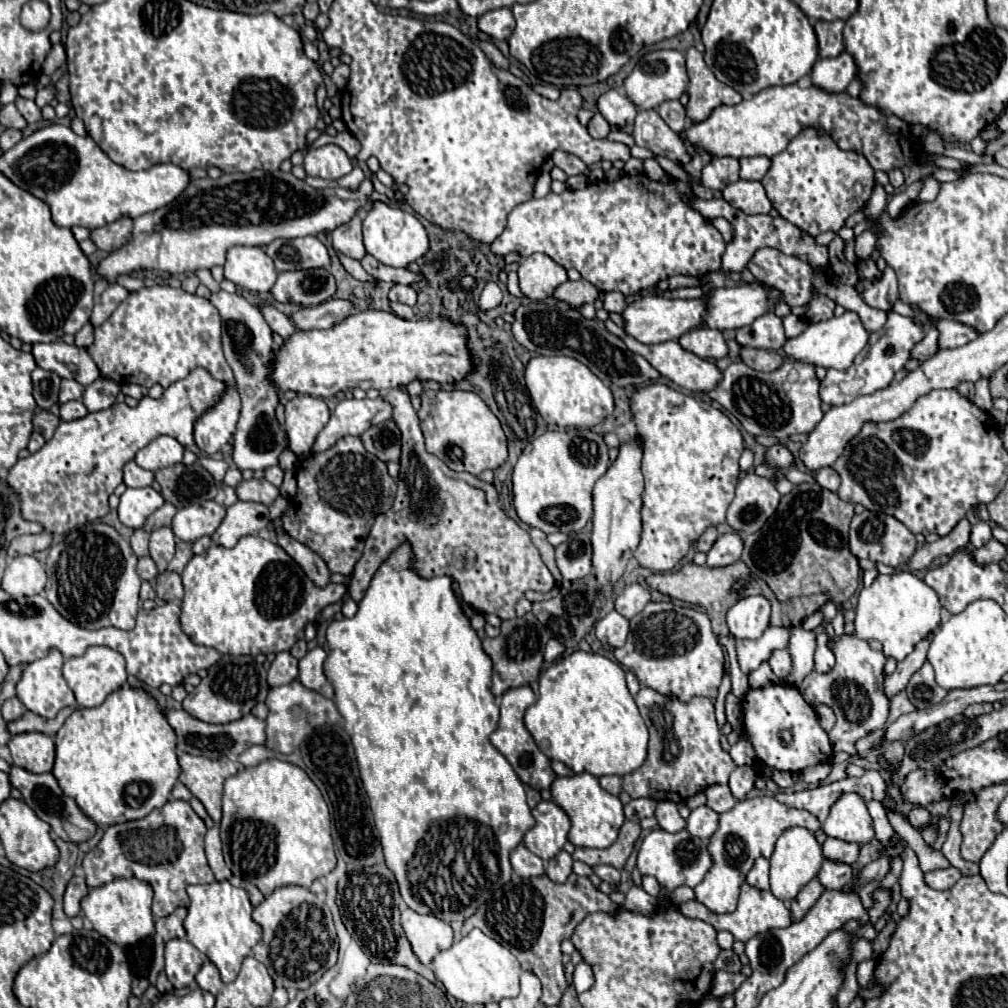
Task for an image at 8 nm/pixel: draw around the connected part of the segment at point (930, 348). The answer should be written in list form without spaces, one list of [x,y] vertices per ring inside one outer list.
[[[929,327],[927,329],[927,333],[925,333],[925,337],[913,347],[913,351],[911,351],[911,359],[915,359],[915,361],[925,361],[925,359],[929,359],[931,355],[935,355],[935,351],[937,351],[937,329],[935,327]]]

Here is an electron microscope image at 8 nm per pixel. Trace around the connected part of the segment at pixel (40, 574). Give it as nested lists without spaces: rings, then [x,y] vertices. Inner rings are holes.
[[[21,555],[9,561],[1,587],[13,597],[39,595],[45,589],[47,575],[33,555]]]

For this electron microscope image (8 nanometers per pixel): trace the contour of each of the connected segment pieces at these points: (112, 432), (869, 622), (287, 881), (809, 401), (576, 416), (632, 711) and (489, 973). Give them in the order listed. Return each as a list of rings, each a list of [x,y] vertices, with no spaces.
[[[193,369],[187,379],[175,381],[171,387],[167,387],[159,399],[143,397],[137,407],[115,403],[107,411],[89,413],[87,417],[75,421],[61,421],[55,429],[55,435],[37,453],[29,455],[27,459],[19,459],[7,473],[7,485],[17,493],[21,501],[21,517],[25,521],[37,521],[49,533],[57,535],[69,533],[87,525],[89,521],[101,519],[109,511],[109,495],[123,481],[123,465],[135,459],[137,451],[159,435],[175,437],[183,447],[191,447],[195,419],[219,399],[223,389],[225,385],[221,381],[215,381],[205,369]]]
[[[909,571],[879,575],[871,587],[859,593],[855,615],[855,635],[865,641],[879,641],[883,655],[903,661],[919,641],[929,637],[941,625],[941,603],[937,593]]]
[[[267,759],[255,767],[239,769],[237,775],[225,781],[223,819],[221,819],[225,863],[235,877],[237,877],[237,865],[239,865],[241,877],[253,883],[263,895],[269,895],[283,885],[311,887],[315,879],[333,871],[335,851],[333,851],[329,827],[331,827],[331,815],[321,791],[309,779],[309,775],[293,763]]]
[[[787,359],[771,373],[757,373],[739,361],[731,363],[723,371],[721,381],[707,395],[717,401],[729,415],[733,415],[747,433],[771,435],[779,441],[787,441],[791,435],[811,433],[823,419],[819,385],[821,381],[817,379],[813,365],[801,365],[801,361]]]
[[[533,357],[525,369],[525,381],[535,409],[549,425],[589,429],[599,425],[615,409],[611,389],[571,357]]]
[[[575,651],[547,665],[539,675],[539,697],[525,711],[525,727],[539,749],[575,773],[627,775],[647,757],[647,727],[627,689],[625,671],[619,663]]]
[[[473,929],[459,943],[453,943],[451,949],[441,951],[435,959],[435,977],[443,983],[445,991],[465,1005],[485,1005],[519,993],[519,975],[521,967],[513,953],[501,947],[495,939],[487,937],[481,929]]]

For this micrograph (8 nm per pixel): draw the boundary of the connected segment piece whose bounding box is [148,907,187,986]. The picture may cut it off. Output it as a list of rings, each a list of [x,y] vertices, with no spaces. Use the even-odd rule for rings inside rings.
[[[179,907],[173,915],[155,919],[155,931],[152,935],[155,957],[153,966],[148,976],[148,980],[152,986],[155,986],[157,976],[165,966],[165,944],[169,941],[169,939],[175,939],[175,937],[177,937],[177,939],[185,939],[185,927],[183,927],[185,915],[187,915],[187,909],[185,909],[185,907]]]

